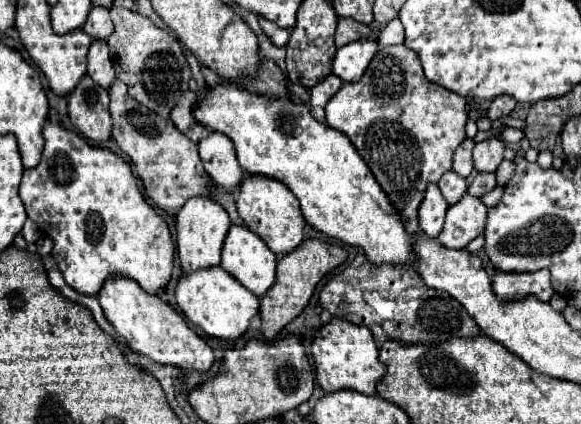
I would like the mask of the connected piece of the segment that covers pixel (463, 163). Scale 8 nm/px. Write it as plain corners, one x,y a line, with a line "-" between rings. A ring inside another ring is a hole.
467,138
457,150
455,150
455,160
453,160
453,170
467,178
473,172
473,160
471,160
471,150
473,150
475,142
471,138

